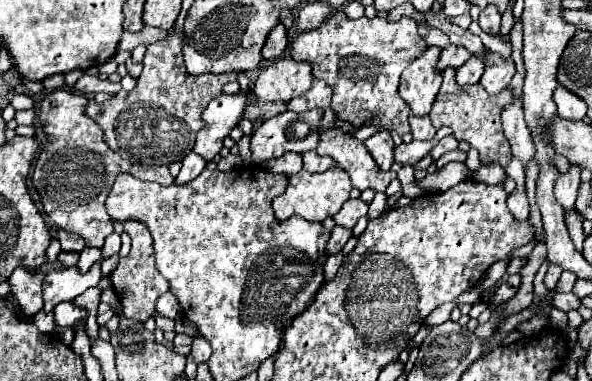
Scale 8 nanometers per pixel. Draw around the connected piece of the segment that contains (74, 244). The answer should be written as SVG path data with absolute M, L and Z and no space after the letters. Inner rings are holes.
M57 230L57 240L65 252L81 252L85 248L85 242L77 238L77 234L69 234L65 230Z

